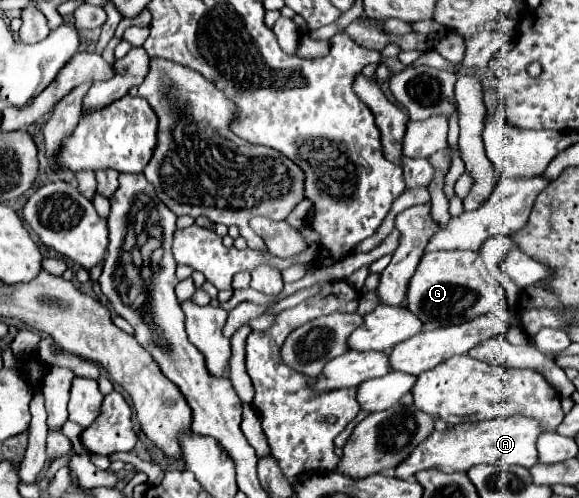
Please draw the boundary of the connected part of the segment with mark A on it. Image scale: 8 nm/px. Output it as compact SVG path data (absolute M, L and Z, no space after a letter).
M499 417L493 421L455 425L445 431L433 431L413 453L395 467L395 477L409 479L423 469L439 469L443 473L467 473L475 465L521 465L533 467L537 463L535 441L541 435L537 421L529 417Z

